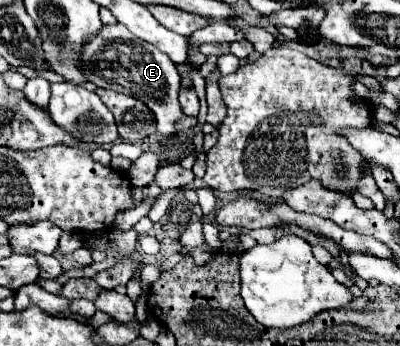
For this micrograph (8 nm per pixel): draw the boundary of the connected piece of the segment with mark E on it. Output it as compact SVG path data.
M104 24L102 30L92 36L88 44L84 44L84 52L80 52L80 64L84 64L88 82L96 84L98 88L112 88L128 96L136 96L156 114L158 132L162 136L174 134L176 120L184 118L184 112L178 104L180 74L174 62L156 46L132 36L132 32L128 32L128 28L122 24Z

